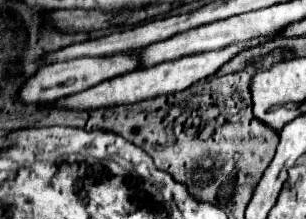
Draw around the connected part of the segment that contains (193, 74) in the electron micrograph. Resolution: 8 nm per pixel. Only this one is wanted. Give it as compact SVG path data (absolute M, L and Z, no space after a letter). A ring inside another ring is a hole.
M259 37L259 39L251 39L251 41L243 41L243 43L235 43L229 45L221 51L207 51L207 53L195 53L195 55L185 55L181 59L175 61L167 61L167 63L159 63L153 67L143 67L137 71L131 71L129 75L119 75L117 79L107 79L105 83L99 83L97 87L89 87L89 91L81 91L79 95L69 95L65 99L59 99L61 103L65 103L65 107L107 107L107 105L119 105L119 103L135 103L135 101L143 101L149 97L157 97L157 95L167 95L167 93L177 93L177 91L185 91L187 87L191 87L193 83L217 73L227 61L231 61L237 53L263 45L267 41L271 41L275 37Z

